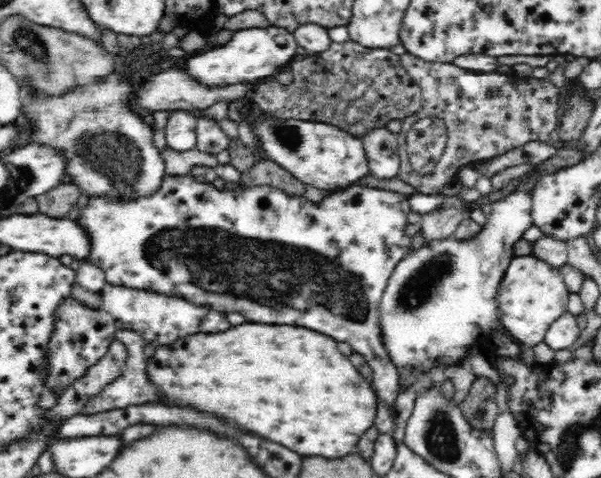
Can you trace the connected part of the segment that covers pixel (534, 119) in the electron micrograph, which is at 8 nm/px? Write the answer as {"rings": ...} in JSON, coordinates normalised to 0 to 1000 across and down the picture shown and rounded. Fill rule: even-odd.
{"rings":[[[679,109],[667,115],[666,126],[704,188],[699,234],[672,249],[669,270],[659,282],[667,331],[661,372],[687,391],[692,404],[729,408],[752,370],[760,370],[759,362],[769,349],[825,331],[880,295],[913,297],[917,276],[932,262],[938,188],[923,182],[913,163],[885,159],[877,169],[825,146],[809,153],[777,149],[752,130],[709,128]],[[705,245],[732,245],[740,251],[745,270],[742,312],[715,366],[692,362],[677,320],[677,280],[686,262]]]}

